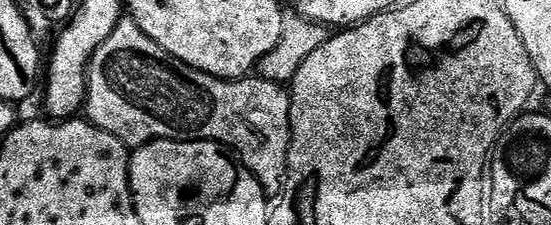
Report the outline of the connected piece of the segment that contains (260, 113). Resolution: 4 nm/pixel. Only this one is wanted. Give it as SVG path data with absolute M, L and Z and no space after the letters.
M130 19L119 22L113 35L109 35L109 39L97 49L87 67L85 117L128 147L149 145L152 141L215 141L237 154L241 164L257 179L257 183L261 183L263 194L268 199L284 196L287 160L291 154L290 92L258 75L227 81L197 71L157 47L157 43L150 41Z

